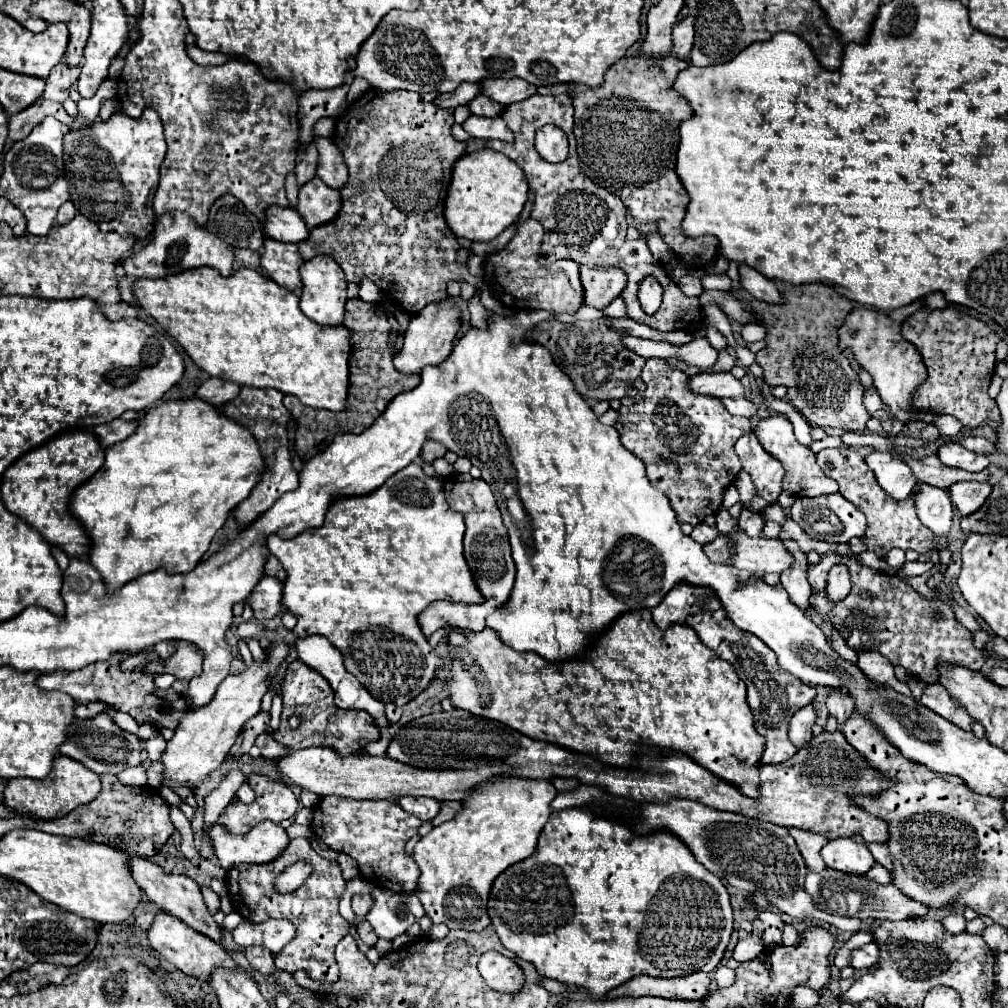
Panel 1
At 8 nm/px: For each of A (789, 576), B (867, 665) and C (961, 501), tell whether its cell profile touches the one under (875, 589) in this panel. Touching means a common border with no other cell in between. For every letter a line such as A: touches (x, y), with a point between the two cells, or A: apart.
A: touches (810, 586)
B: touches (879, 653)
C: apart

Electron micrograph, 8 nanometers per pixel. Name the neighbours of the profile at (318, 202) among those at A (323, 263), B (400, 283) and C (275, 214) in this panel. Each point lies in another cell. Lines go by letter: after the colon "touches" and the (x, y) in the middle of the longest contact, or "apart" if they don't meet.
A: apart
B: touches (335, 216)
C: touches (302, 218)

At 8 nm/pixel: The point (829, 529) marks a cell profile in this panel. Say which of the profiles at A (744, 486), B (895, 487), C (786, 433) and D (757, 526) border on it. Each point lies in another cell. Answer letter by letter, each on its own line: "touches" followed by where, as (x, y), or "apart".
A: apart
B: apart
C: touches (818, 495)
D: apart

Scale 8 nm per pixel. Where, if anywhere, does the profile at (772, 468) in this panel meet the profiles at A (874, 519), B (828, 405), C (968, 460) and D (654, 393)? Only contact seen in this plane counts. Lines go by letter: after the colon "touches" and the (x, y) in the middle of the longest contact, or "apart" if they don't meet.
A: apart
B: apart
C: apart
D: touches (735, 448)

